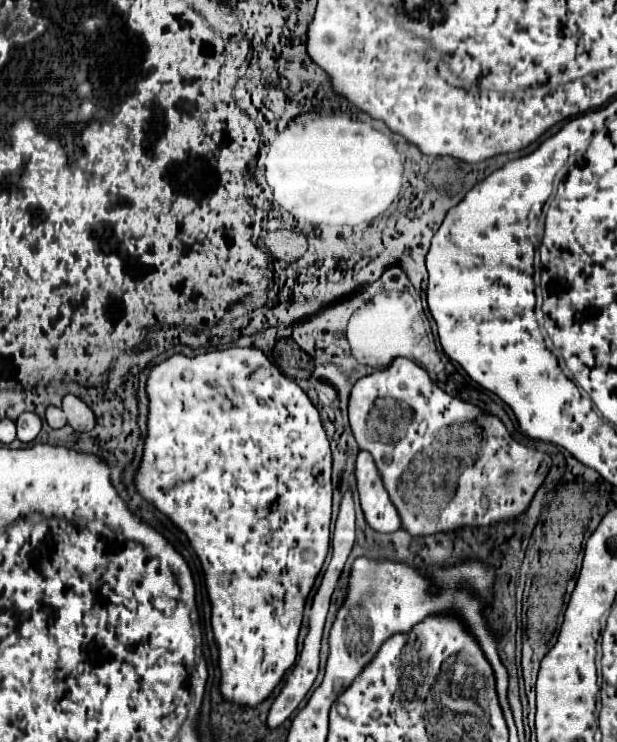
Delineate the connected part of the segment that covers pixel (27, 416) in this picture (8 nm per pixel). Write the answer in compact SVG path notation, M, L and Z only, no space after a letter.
M24 412L16 420L16 426L18 426L18 440L28 444L38 436L38 432L42 428L42 420L40 420L40 416L36 416L32 412Z

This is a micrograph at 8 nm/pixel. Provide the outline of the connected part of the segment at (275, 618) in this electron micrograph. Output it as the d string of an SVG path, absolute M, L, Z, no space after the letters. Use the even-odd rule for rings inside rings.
M226 348L226 350L212 350L200 354L196 358L186 358L182 354L174 354L172 358L164 360L162 364L154 366L148 376L148 398L150 398L150 414L148 414L148 440L144 446L142 468L136 476L138 492L154 504L160 512L164 512L180 530L184 530L190 538L194 552L200 556L204 574L206 574L206 588L212 602L212 630L220 650L220 670L222 670L222 694L236 704L256 706L260 704L274 686L284 678L286 670L292 668L296 662L298 650L296 640L304 616L304 604L308 598L310 588L324 564L328 554L328 530L332 518L332 452L330 442L326 438L320 414L316 406L310 402L306 392L290 380L280 368L258 348ZM160 466L174 466L174 486L170 490L158 488L166 482L166 472L160 472Z

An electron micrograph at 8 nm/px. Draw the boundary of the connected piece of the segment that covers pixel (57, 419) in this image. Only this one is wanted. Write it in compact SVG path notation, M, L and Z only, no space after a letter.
M50 406L46 410L46 422L50 424L50 428L62 428L66 424L66 416L62 412L62 408L56 408L56 406Z

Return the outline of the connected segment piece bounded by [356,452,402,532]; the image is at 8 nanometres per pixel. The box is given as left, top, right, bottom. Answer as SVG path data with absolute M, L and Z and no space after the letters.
M360 452L356 462L356 480L360 492L360 504L366 522L378 532L394 532L402 526L400 514L392 504L388 490L384 488L382 476L370 452Z

